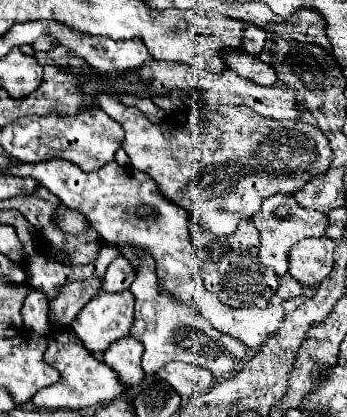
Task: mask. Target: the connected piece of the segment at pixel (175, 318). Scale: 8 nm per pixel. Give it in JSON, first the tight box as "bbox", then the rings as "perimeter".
{"bbox":[130,256,246,380],"perimeter":[[[144,256],[140,268],[136,272],[136,280],[130,286],[130,292],[136,298],[136,316],[130,336],[140,340],[146,348],[142,356],[142,368],[146,374],[156,374],[164,364],[172,360],[200,364],[208,368],[215,377],[225,380],[238,374],[240,366],[246,360],[246,346],[238,338],[226,336],[218,332],[208,320],[204,320],[196,308],[186,308],[174,302],[174,298],[158,286],[158,278],[154,272],[154,260]]]}

